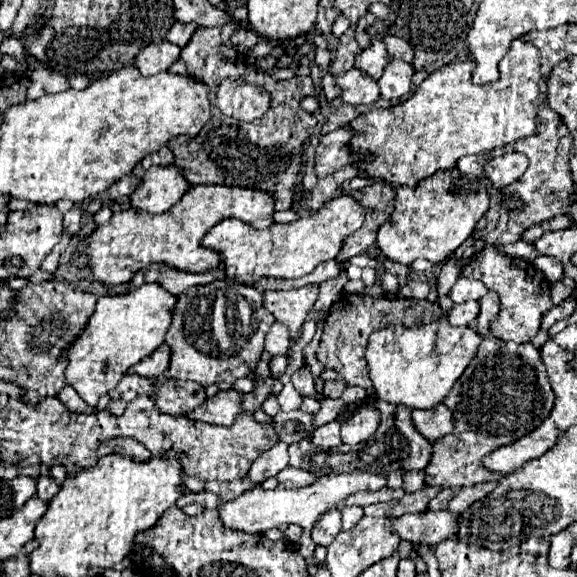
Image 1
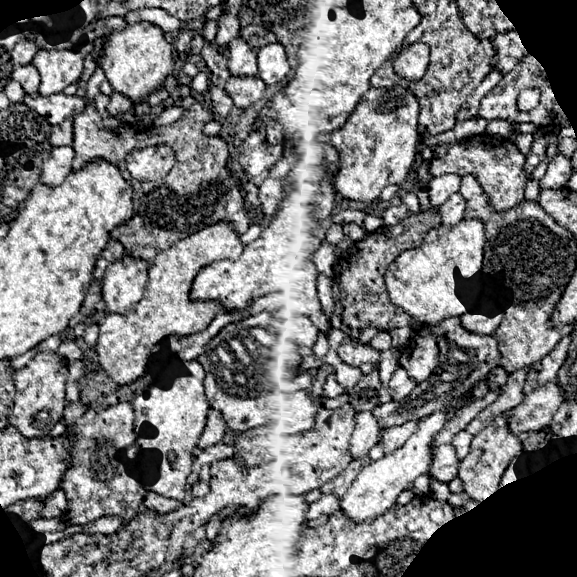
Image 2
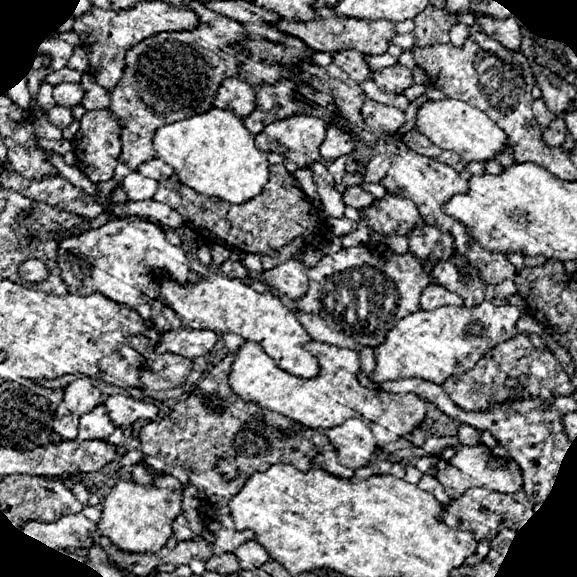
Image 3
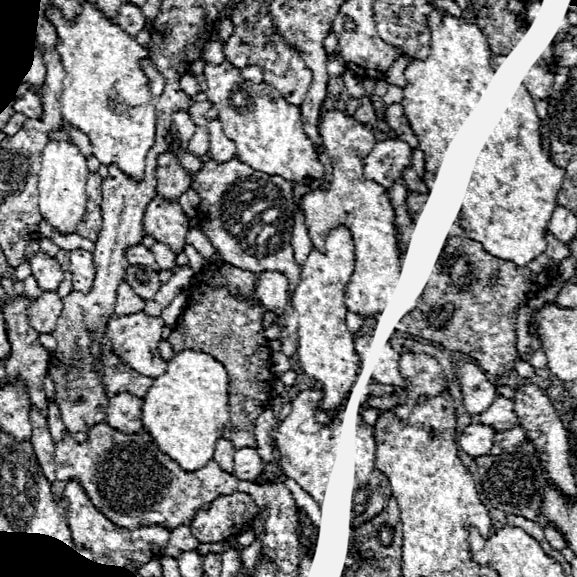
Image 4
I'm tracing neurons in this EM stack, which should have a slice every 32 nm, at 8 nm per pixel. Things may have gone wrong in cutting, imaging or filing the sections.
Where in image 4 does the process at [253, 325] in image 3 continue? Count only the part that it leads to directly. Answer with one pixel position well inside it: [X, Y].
[325, 348]

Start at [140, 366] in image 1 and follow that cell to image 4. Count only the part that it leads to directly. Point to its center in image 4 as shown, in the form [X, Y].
[221, 149]

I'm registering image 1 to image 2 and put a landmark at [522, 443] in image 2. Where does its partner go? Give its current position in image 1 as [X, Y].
[403, 549]

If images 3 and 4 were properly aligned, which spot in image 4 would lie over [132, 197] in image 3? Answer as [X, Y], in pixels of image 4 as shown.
[259, 465]

